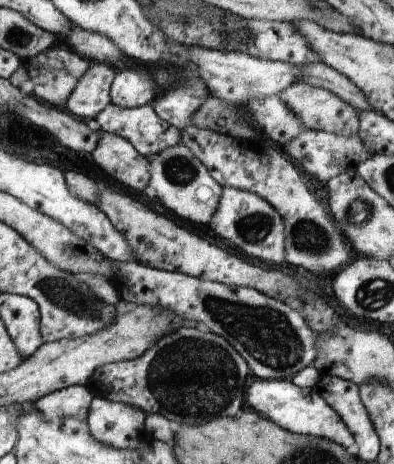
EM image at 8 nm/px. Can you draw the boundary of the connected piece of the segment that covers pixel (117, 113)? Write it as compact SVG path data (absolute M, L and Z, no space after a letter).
M110 104L94 118L92 124L104 132L117 134L125 138L145 157L158 154L158 152L162 152L166 148L174 148L174 146L180 145L182 140L180 131L169 122L162 120L150 104L136 108L122 108L121 106Z

